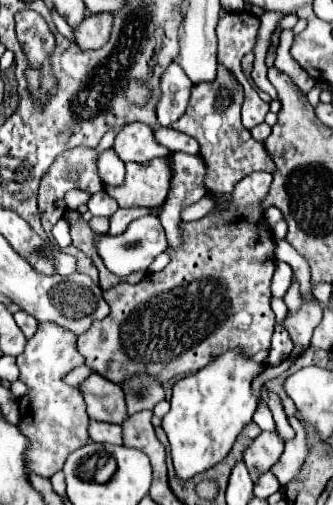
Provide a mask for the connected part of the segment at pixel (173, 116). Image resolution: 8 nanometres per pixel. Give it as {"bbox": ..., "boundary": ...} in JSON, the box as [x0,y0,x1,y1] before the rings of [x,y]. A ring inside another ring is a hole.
{"bbox":[157,63,193,123],"boundary":[[[171,63],[161,77],[161,101],[157,105],[159,123],[175,123],[187,109],[193,81],[177,63]]]}

